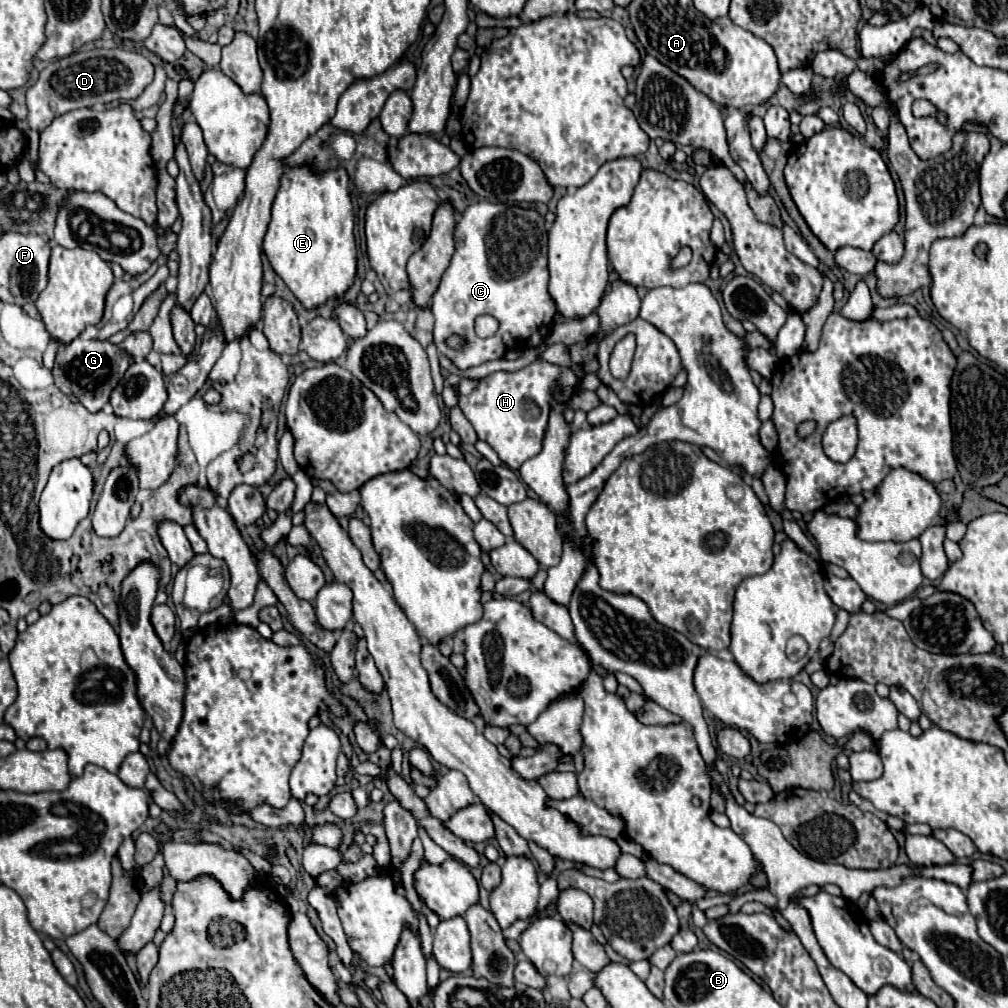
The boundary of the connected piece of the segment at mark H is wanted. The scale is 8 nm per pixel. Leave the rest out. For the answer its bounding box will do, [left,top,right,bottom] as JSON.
[459,358,579,472]

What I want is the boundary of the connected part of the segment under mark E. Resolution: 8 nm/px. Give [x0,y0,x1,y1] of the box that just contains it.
[263,168,357,310]

